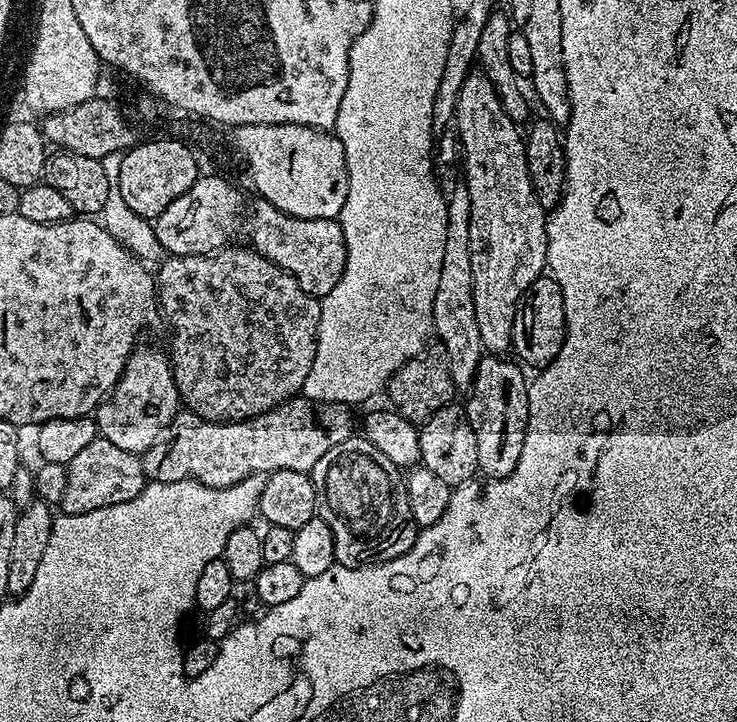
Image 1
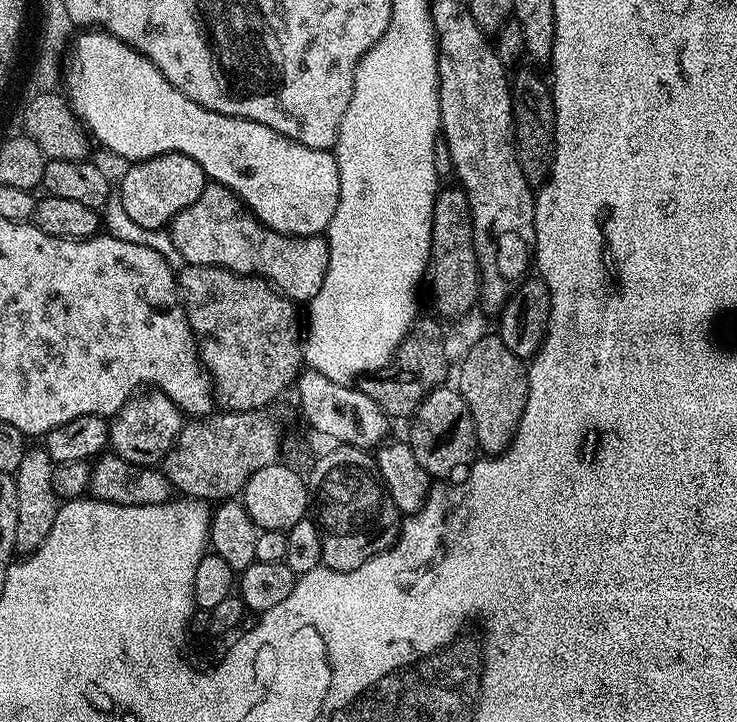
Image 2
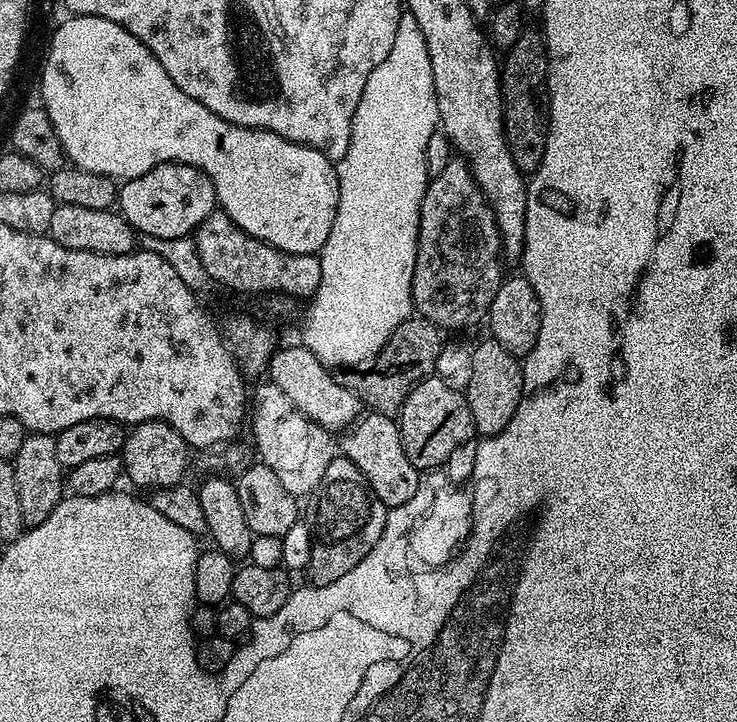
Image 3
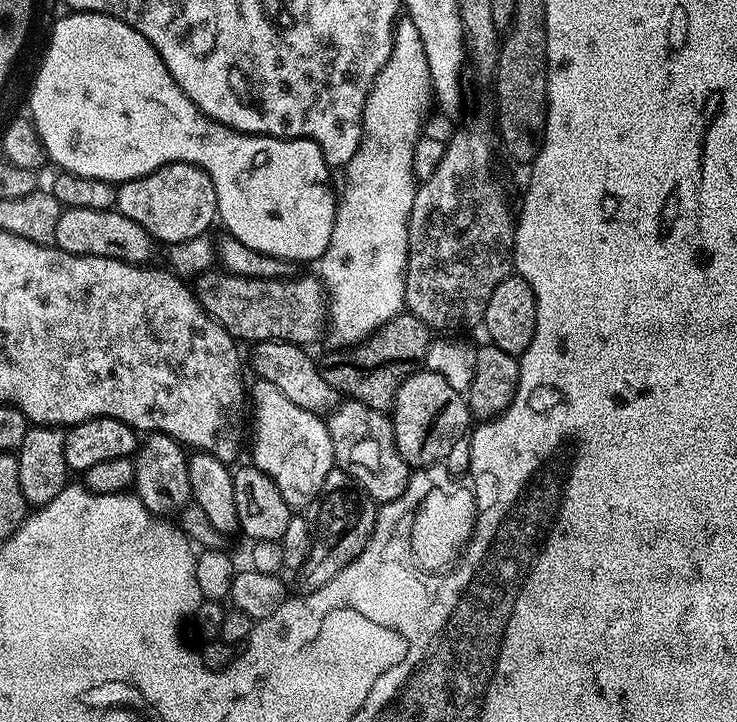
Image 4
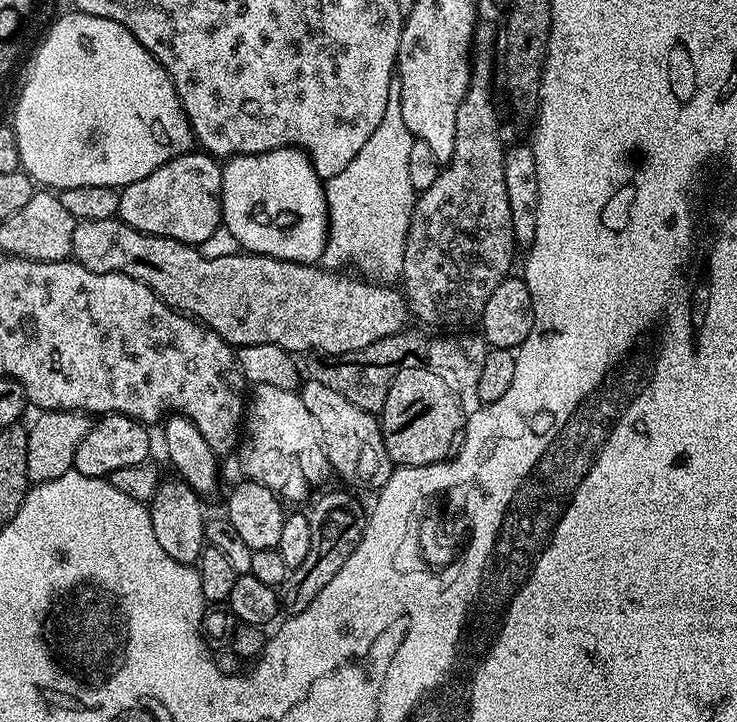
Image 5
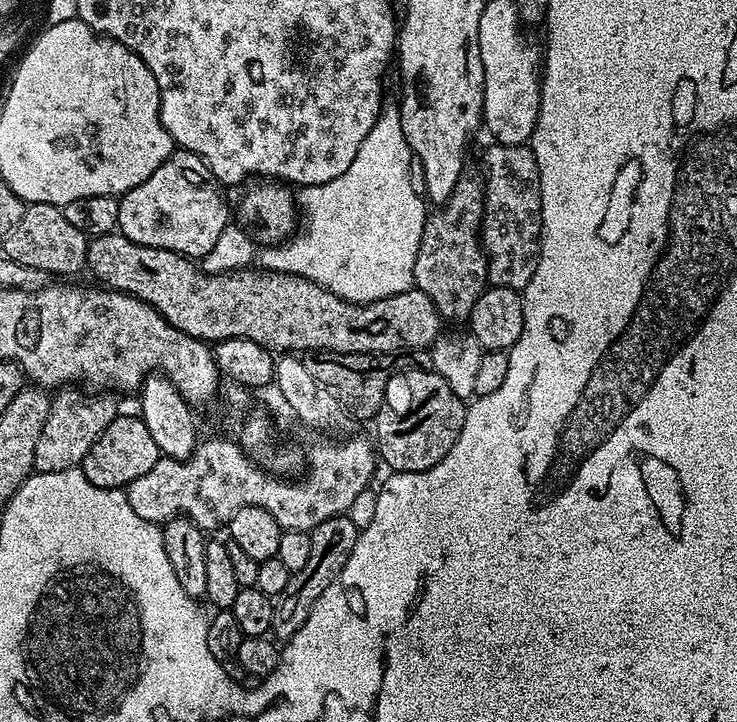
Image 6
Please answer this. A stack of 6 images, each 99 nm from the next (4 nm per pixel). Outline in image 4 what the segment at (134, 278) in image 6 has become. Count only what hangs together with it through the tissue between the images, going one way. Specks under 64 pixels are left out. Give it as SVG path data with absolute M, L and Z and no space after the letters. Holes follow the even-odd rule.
M65 208L58 218L55 247L66 250L75 256L105 256L121 260L127 264L147 265L148 260L158 249L157 241L138 226L138 222L130 222L120 212L107 208L106 210L78 210ZM209 270L195 277L196 300L237 341L284 340L287 344L309 346L324 332L330 320L326 289L315 275L275 278L239 276L227 270Z

